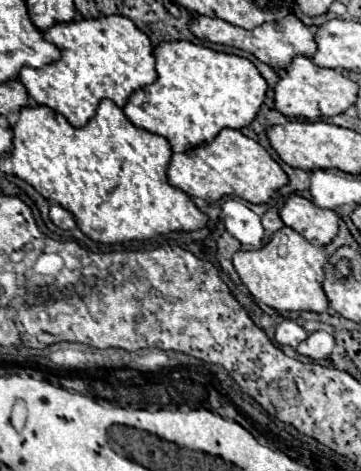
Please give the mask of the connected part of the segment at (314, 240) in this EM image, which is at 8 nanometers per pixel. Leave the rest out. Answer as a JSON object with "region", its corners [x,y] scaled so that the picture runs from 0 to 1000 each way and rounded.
{"region":[[[809,414],[776,444],[787,478],[848,503],[875,524],[903,524],[936,499],[936,452],[875,439],[859,423]]]}

